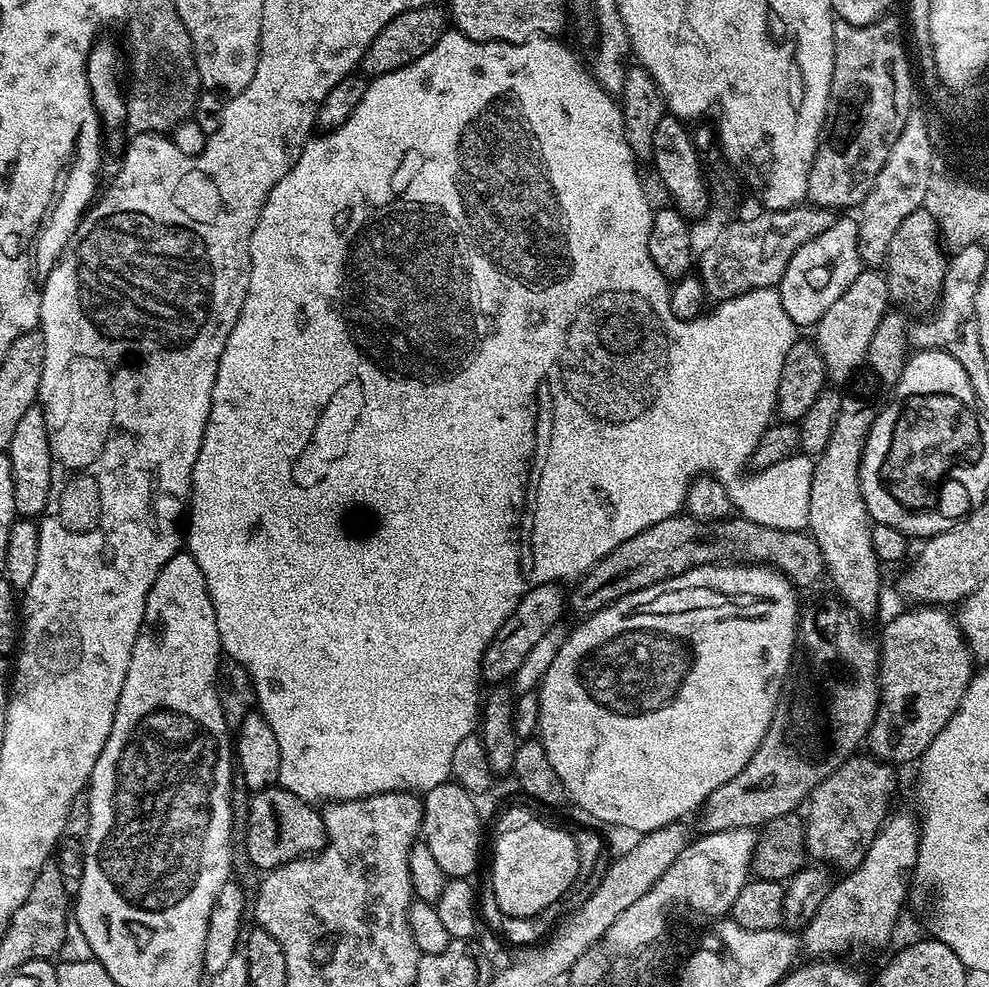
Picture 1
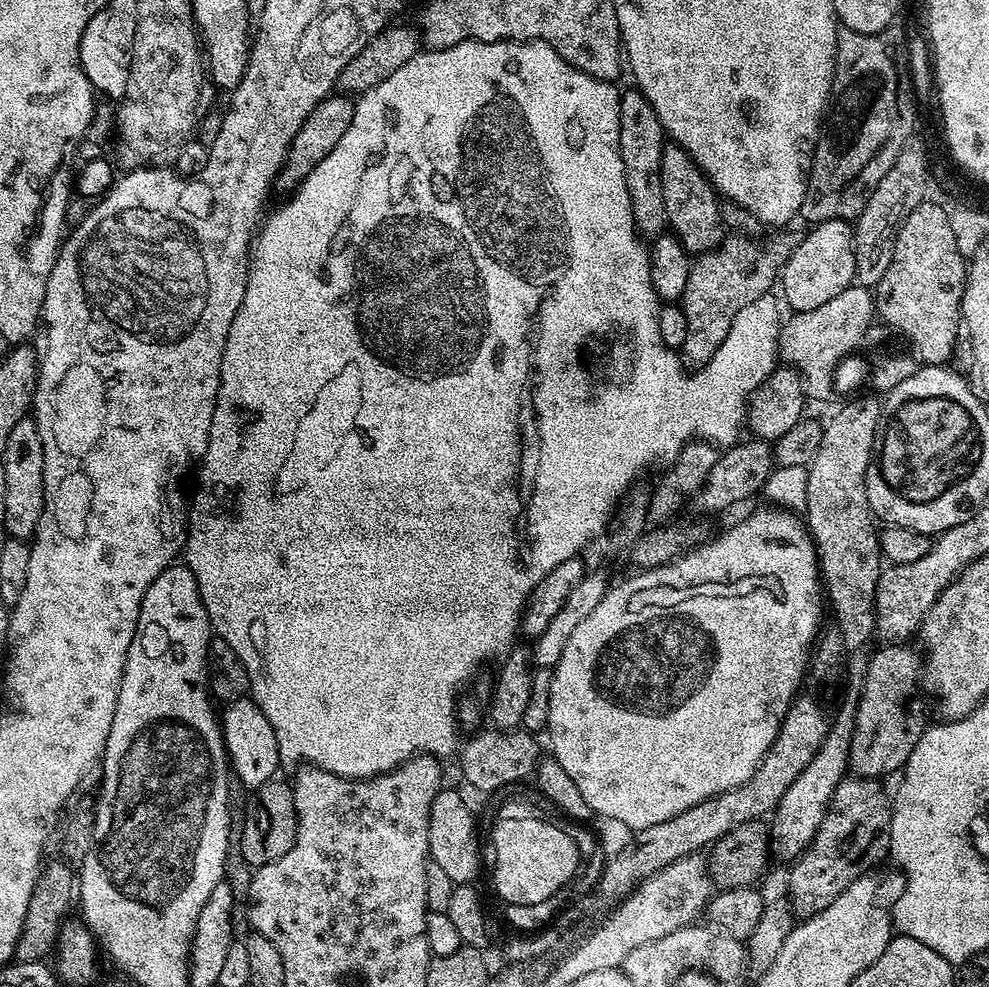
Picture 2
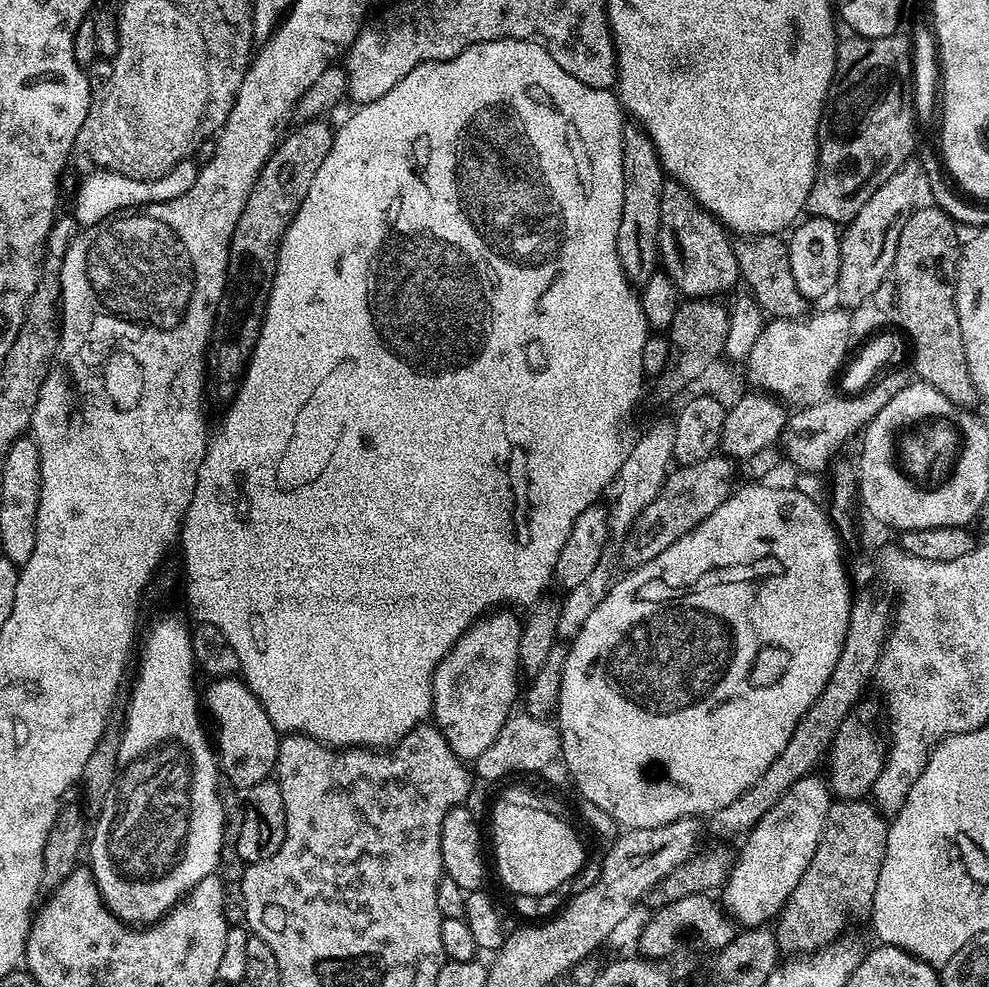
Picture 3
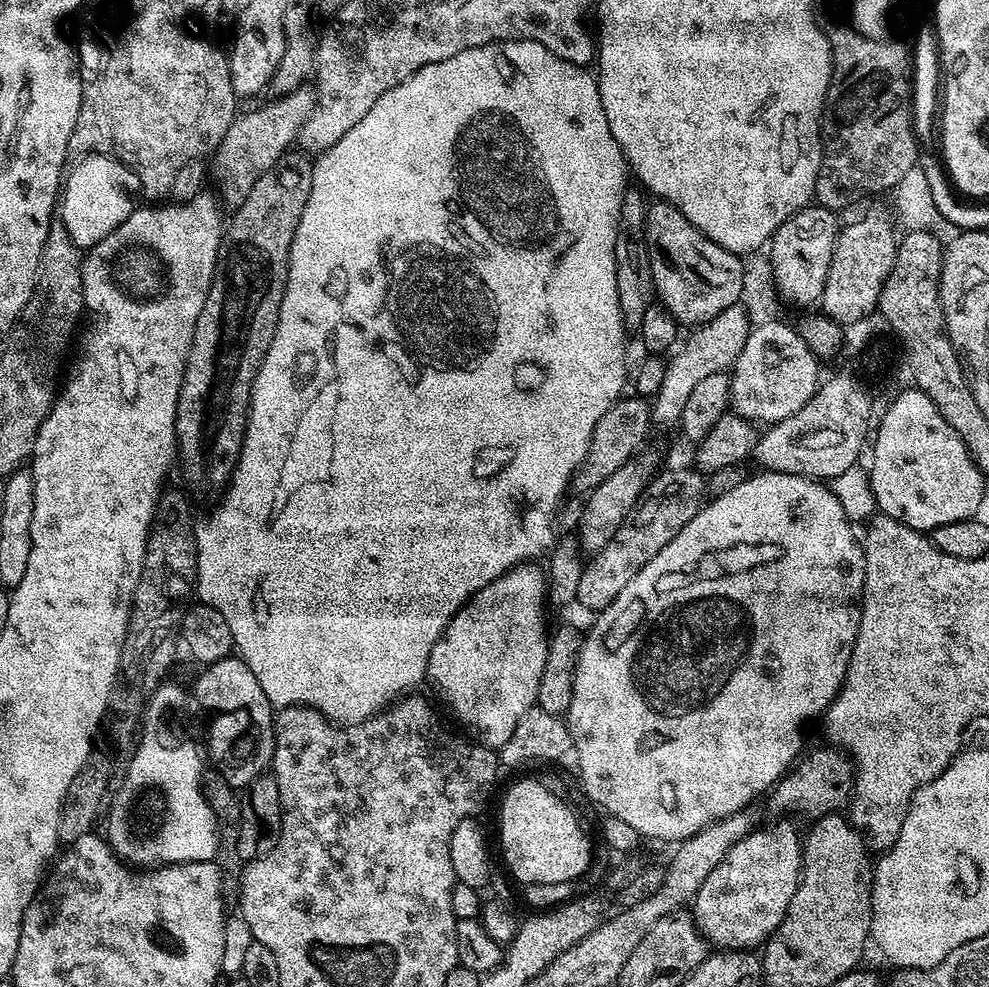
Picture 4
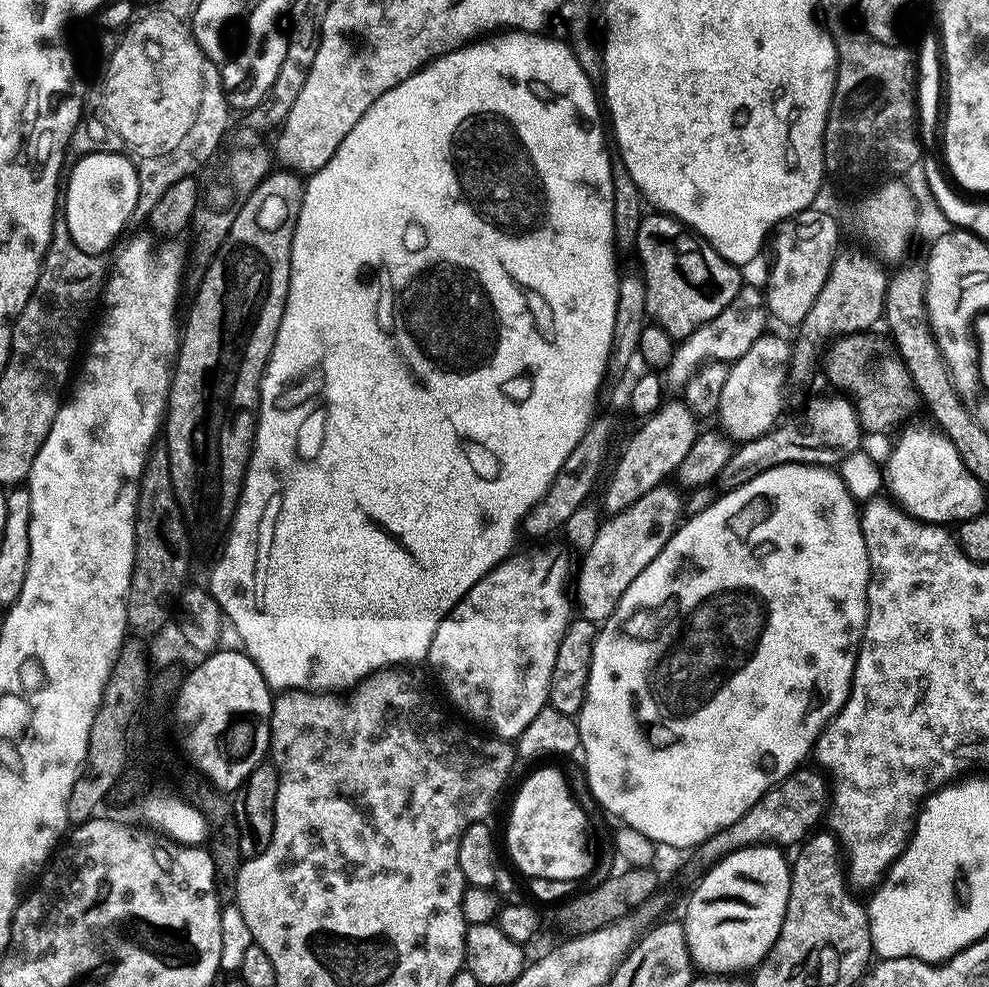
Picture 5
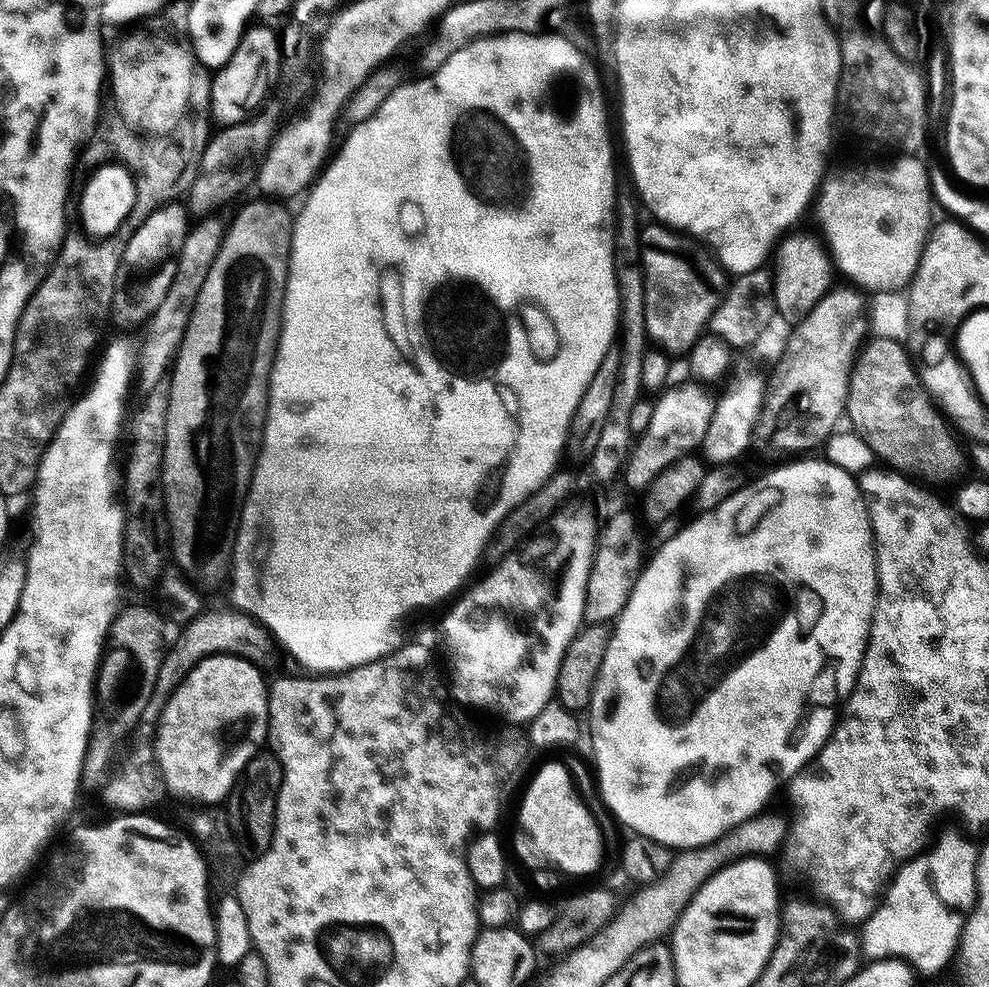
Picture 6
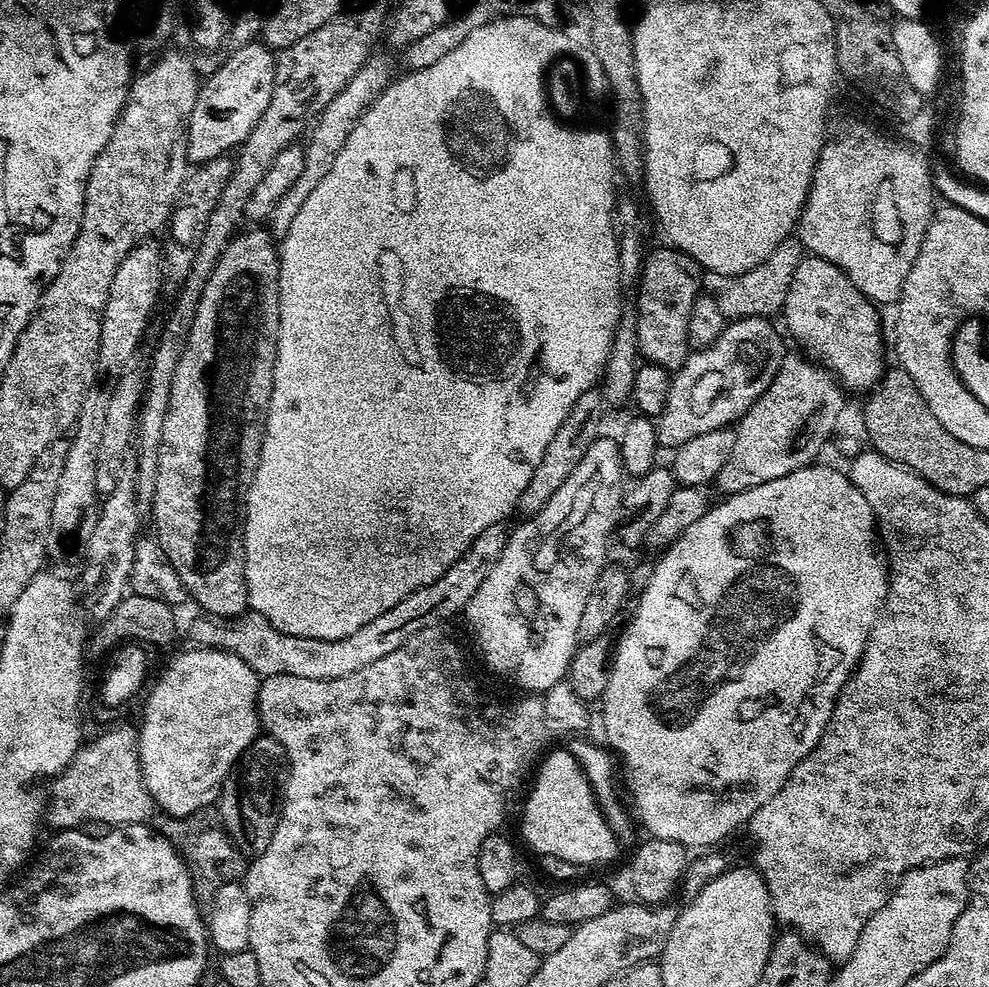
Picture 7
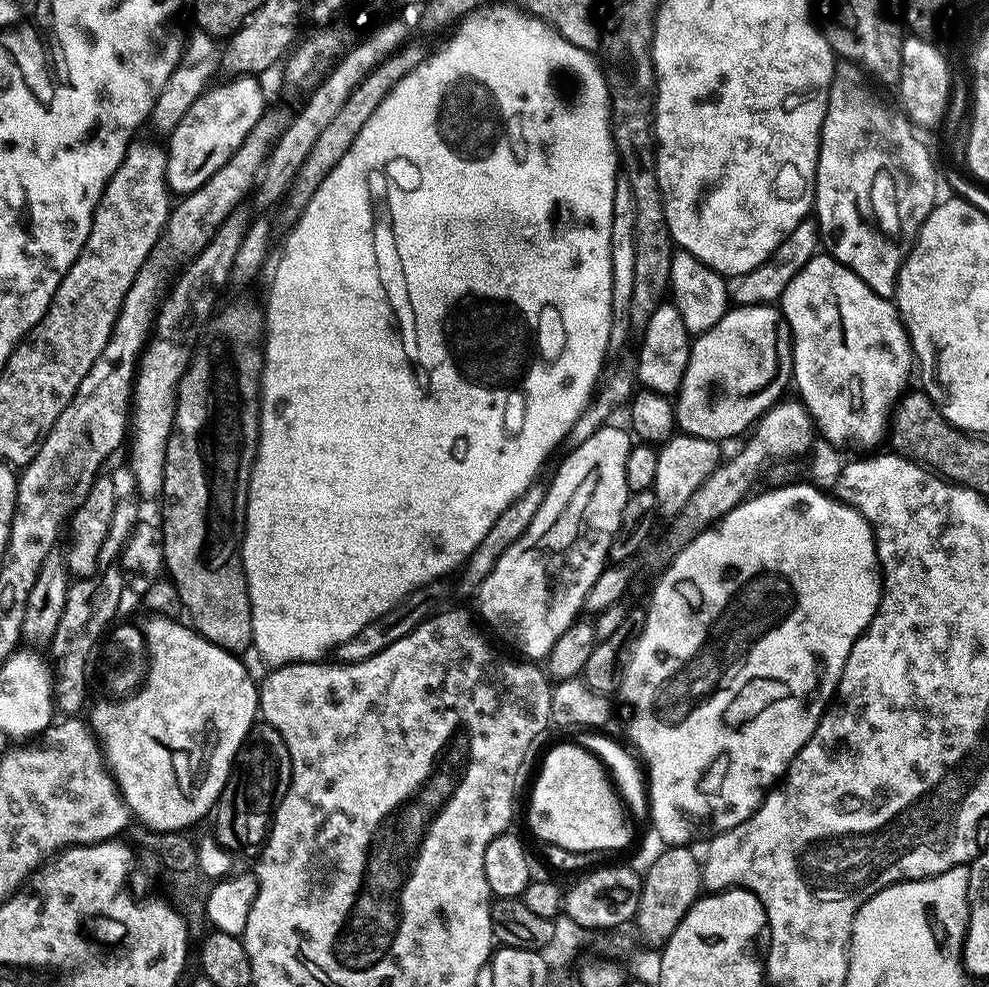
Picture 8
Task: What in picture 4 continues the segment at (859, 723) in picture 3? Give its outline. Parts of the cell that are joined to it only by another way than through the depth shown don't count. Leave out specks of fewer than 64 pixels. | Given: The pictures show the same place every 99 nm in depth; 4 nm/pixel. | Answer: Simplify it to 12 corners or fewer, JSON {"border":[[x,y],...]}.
{"border":[[814,749],[772,785],[770,811],[819,818],[852,799],[854,765]]}

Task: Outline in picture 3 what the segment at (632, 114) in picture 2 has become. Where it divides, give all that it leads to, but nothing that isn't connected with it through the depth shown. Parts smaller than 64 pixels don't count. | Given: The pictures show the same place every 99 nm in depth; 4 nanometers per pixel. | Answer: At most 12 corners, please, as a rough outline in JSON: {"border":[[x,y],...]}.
{"border":[[635,122],[622,134],[618,262],[634,286],[660,264],[666,173]]}

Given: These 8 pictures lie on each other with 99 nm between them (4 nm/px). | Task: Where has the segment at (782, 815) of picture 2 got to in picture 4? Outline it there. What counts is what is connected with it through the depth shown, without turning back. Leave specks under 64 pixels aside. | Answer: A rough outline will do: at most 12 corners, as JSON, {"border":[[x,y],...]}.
{"border":[[802,832],[742,838],[694,901],[704,940],[752,950],[784,921]]}

